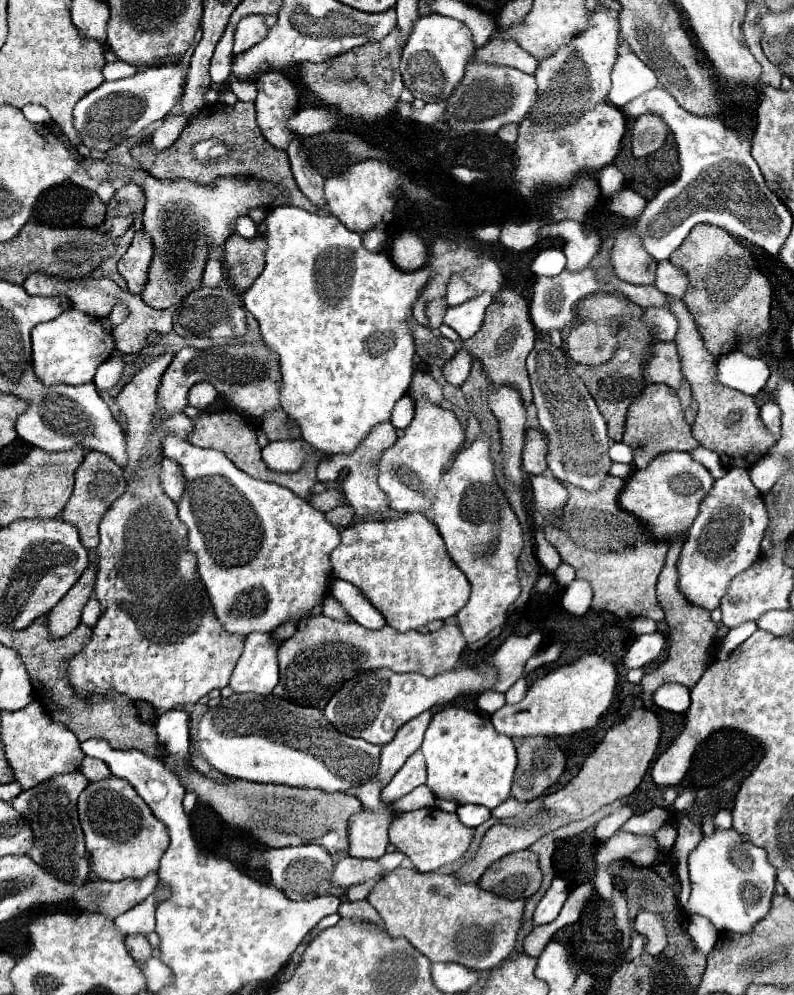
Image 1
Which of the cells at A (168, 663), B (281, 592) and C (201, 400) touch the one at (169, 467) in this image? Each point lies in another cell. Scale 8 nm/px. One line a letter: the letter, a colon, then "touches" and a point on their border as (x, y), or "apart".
A: touches (160, 484)
B: touches (182, 474)
C: apart

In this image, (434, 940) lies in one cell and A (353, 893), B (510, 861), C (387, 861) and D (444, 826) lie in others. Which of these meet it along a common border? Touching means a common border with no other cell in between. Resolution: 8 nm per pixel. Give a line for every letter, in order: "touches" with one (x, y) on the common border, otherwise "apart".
A: touches (371, 889)
B: touches (496, 894)
C: touches (393, 869)
D: touches (421, 871)

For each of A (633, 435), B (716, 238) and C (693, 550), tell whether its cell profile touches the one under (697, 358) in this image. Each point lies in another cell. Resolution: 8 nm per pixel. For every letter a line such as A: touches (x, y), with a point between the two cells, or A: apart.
A: touches (692, 435)
B: touches (697, 329)
C: touches (738, 467)

